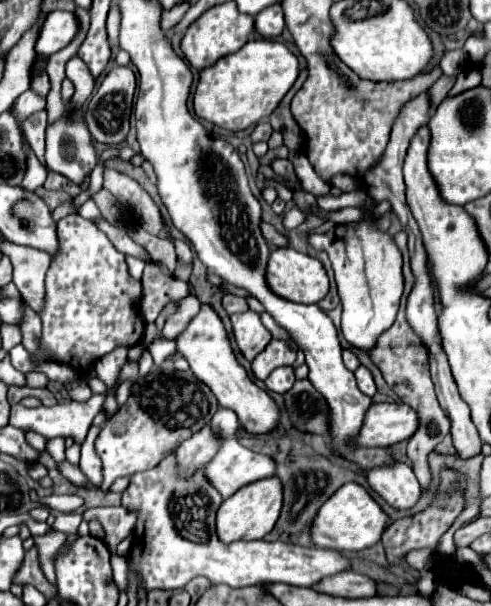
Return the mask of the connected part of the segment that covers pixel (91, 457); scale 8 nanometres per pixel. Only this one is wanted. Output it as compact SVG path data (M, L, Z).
M92 426L88 431L84 444L81 446L79 466L83 474L89 482L97 488L100 488L102 483L102 463L98 458L94 443L100 433L101 428Z

